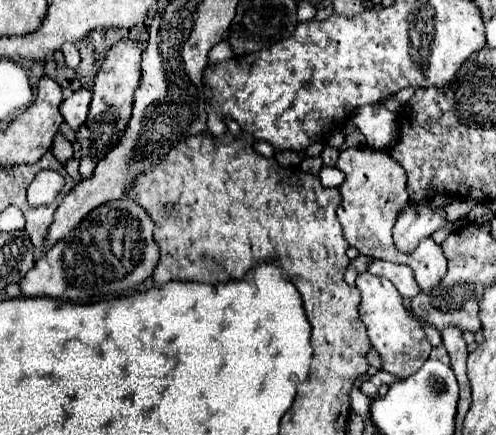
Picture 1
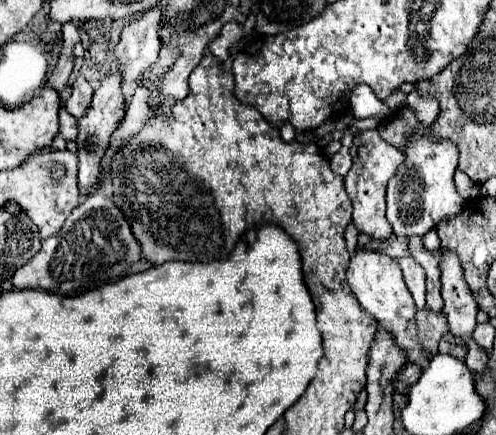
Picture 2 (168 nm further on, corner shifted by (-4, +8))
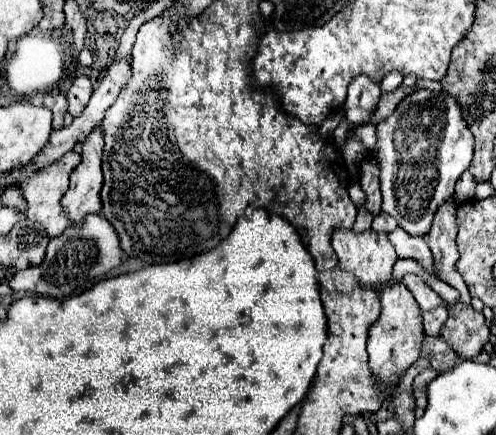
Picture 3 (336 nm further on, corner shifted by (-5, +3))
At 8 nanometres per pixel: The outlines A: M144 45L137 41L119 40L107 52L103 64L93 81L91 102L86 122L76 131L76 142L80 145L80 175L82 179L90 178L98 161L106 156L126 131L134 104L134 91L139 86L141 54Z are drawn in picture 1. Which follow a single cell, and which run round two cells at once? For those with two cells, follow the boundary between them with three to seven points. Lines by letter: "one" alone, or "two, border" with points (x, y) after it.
A: one

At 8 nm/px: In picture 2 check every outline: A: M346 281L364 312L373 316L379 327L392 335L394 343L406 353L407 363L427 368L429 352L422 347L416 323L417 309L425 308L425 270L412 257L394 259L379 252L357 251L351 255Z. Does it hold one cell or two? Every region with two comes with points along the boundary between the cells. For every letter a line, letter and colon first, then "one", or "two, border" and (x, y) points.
A: two, border (397, 259), (396, 262), (402, 272), (402, 279), (409, 289), (417, 308)

